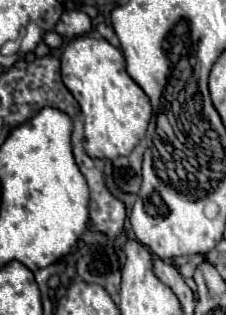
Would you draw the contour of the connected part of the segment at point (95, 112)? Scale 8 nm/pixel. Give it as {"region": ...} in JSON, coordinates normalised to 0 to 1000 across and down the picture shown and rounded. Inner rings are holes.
{"region":[[[389,111],[336,117],[274,168],[274,257],[363,346],[381,486],[434,505],[575,492],[646,429],[673,340],[646,295],[558,232],[549,175],[469,124],[416,124]]]}

